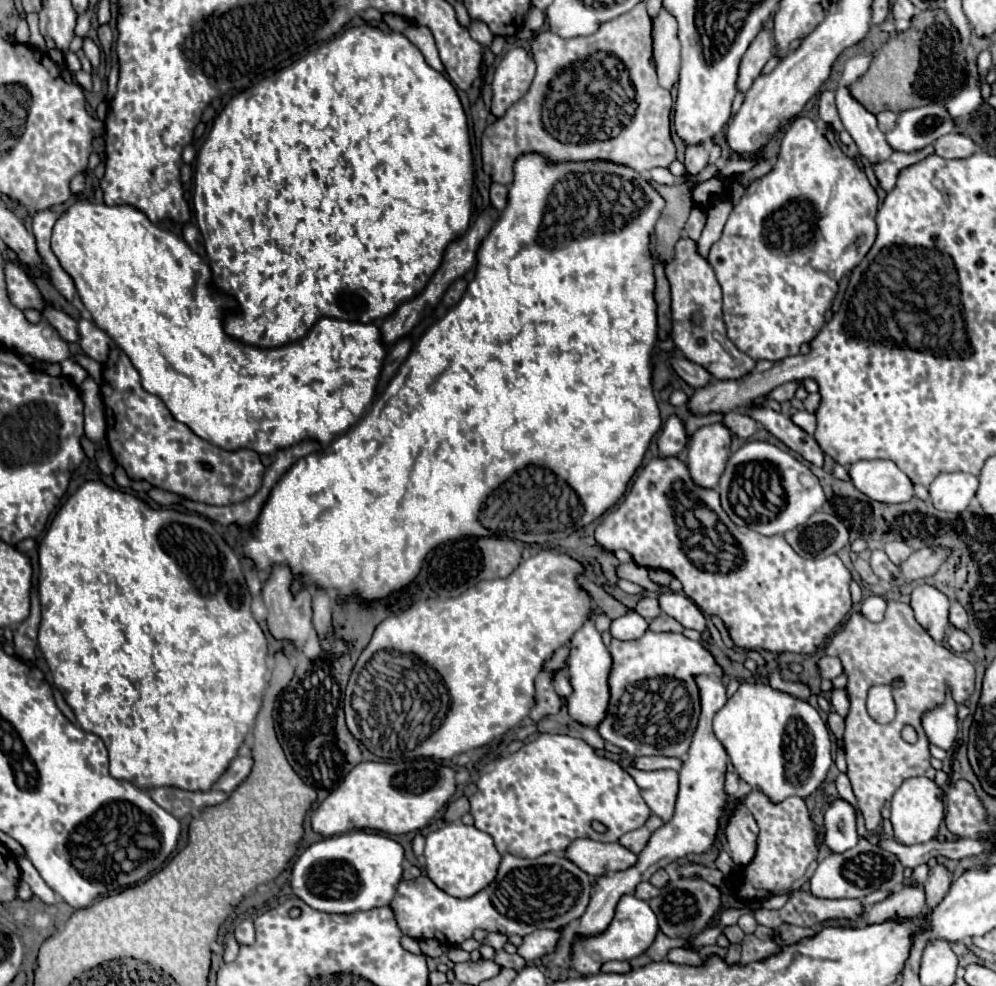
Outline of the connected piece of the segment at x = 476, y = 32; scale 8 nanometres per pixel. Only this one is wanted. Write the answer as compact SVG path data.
M472 22L472 24L470 24L470 28L468 28L468 32L470 32L470 36L472 36L478 44L482 44L482 46L490 48L494 34L490 34L488 26L482 26L482 22Z

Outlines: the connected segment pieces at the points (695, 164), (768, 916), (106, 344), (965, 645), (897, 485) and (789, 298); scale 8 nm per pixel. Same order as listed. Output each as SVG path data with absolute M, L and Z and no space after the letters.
M688 144L684 164L690 174L702 172L702 168L708 164L708 146L706 144Z
M800 890L800 892L794 892L790 896L790 900L788 900L788 904L784 908L779 910L761 908L754 913L754 917L758 924L768 926L768 928L778 928L782 922L812 928L812 926L822 924L826 920L856 920L858 916L862 916L862 912L864 912L864 904L860 900L824 900L824 898L814 898L810 892Z
M78 320L78 334L80 334L80 348L96 362L104 364L108 360L110 352L110 336L102 332L96 324L90 320Z
M954 628L948 634L948 644L956 654L962 654L972 648L972 640L968 638L968 634L964 630L954 630Z
M858 460L850 464L848 476L852 484L862 492L868 494L876 502L908 502L914 496L912 482L906 476L906 496L904 496L904 474L896 464L890 460Z
M798 116L786 130L774 170L750 182L748 192L734 204L722 238L708 254L722 288L724 322L734 346L754 360L782 360L798 354L800 346L810 342L822 328L840 278L858 266L874 244L876 212L876 190L870 186L866 172L840 150L834 132L818 128L806 116Z

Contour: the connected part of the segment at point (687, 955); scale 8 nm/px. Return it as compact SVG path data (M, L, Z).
M674 948L668 952L668 960L670 962L676 962L676 964L688 964L688 966L702 966L702 958L692 952L692 950L686 950L686 948Z

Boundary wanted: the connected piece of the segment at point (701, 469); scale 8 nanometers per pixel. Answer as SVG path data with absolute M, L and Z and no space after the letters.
M722 424L704 426L690 438L686 466L700 488L716 488L730 456L730 432Z

